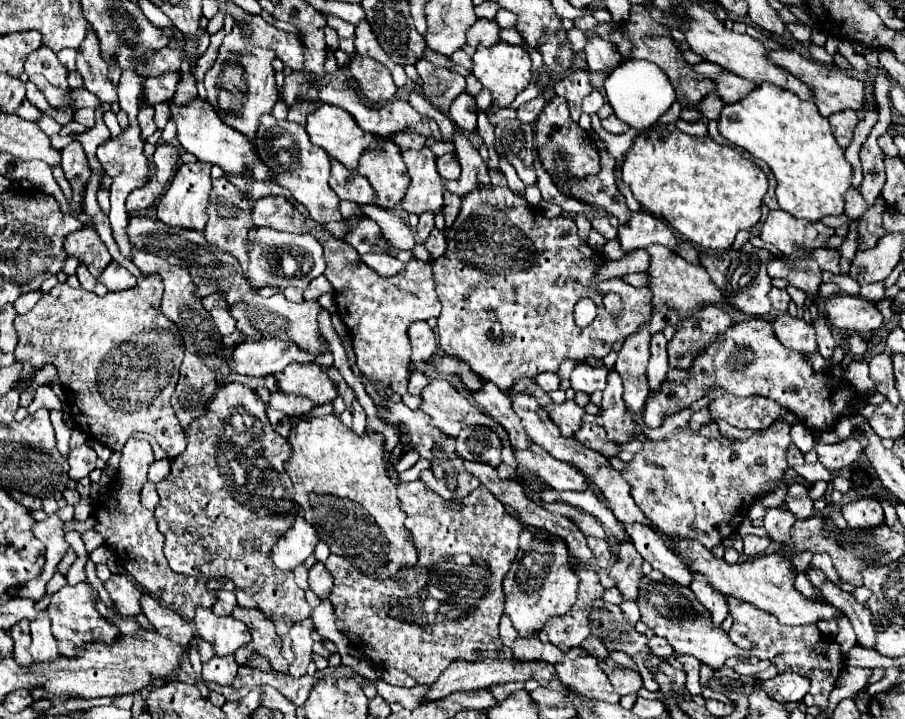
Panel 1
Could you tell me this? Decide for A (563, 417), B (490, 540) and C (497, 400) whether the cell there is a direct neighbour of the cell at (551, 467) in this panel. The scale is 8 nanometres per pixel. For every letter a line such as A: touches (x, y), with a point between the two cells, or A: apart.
A: apart
B: apart
C: touches (524, 448)

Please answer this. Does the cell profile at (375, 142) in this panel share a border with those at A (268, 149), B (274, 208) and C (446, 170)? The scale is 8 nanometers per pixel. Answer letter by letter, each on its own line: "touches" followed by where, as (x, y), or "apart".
A: touches (314, 143)
B: apart
C: apart

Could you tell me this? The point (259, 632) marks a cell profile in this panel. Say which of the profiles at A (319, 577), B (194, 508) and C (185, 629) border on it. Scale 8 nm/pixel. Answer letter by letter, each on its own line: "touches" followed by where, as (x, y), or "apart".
A: apart
B: touches (268, 619)
C: apart

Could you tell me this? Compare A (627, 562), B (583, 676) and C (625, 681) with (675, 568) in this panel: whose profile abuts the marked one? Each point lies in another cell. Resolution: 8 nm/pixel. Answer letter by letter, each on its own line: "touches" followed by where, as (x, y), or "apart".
A: touches (636, 549)
B: apart
C: apart

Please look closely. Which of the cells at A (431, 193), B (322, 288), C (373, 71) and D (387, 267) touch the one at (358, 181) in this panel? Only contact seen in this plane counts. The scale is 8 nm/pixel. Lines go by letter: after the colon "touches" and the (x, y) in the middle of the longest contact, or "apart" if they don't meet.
A: apart
B: apart
C: apart
D: apart

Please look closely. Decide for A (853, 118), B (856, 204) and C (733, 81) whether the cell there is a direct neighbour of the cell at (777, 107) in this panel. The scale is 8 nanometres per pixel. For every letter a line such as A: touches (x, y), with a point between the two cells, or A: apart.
A: touches (834, 135)
B: touches (844, 200)
C: touches (744, 98)

